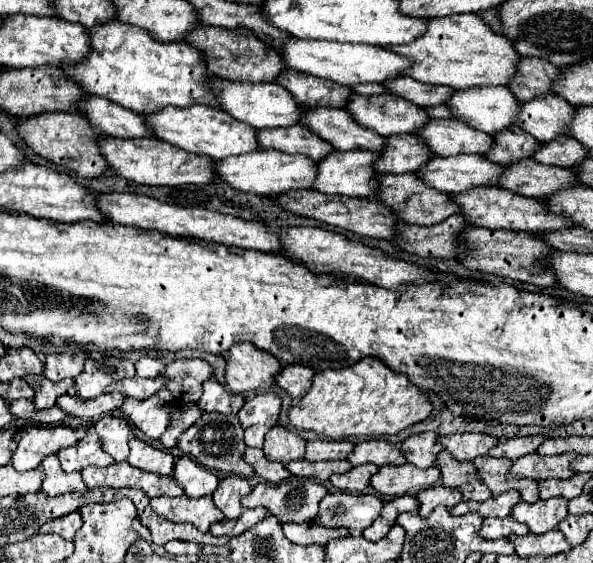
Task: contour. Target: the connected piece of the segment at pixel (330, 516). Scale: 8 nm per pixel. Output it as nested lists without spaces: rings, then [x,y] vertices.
[[[327,493],[319,503],[315,523],[321,527],[345,527],[351,533],[365,531],[381,513],[383,501],[379,495]]]

